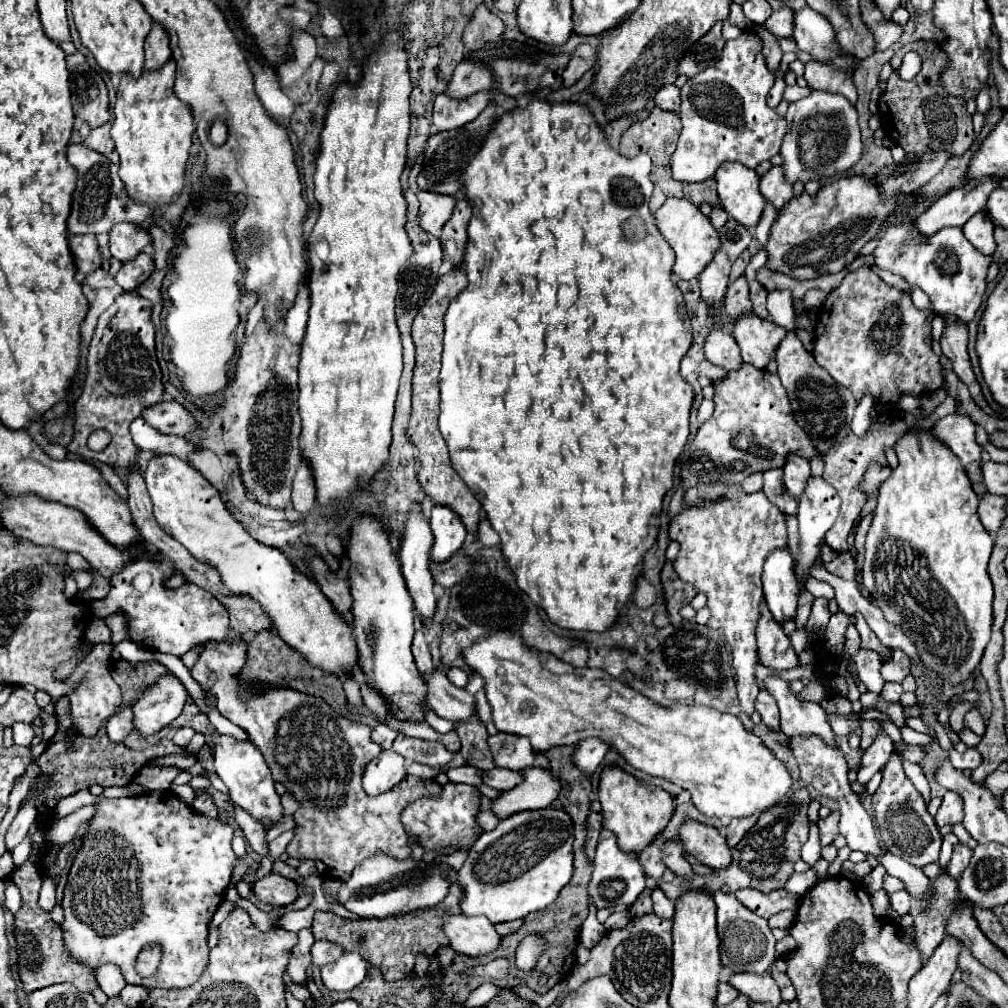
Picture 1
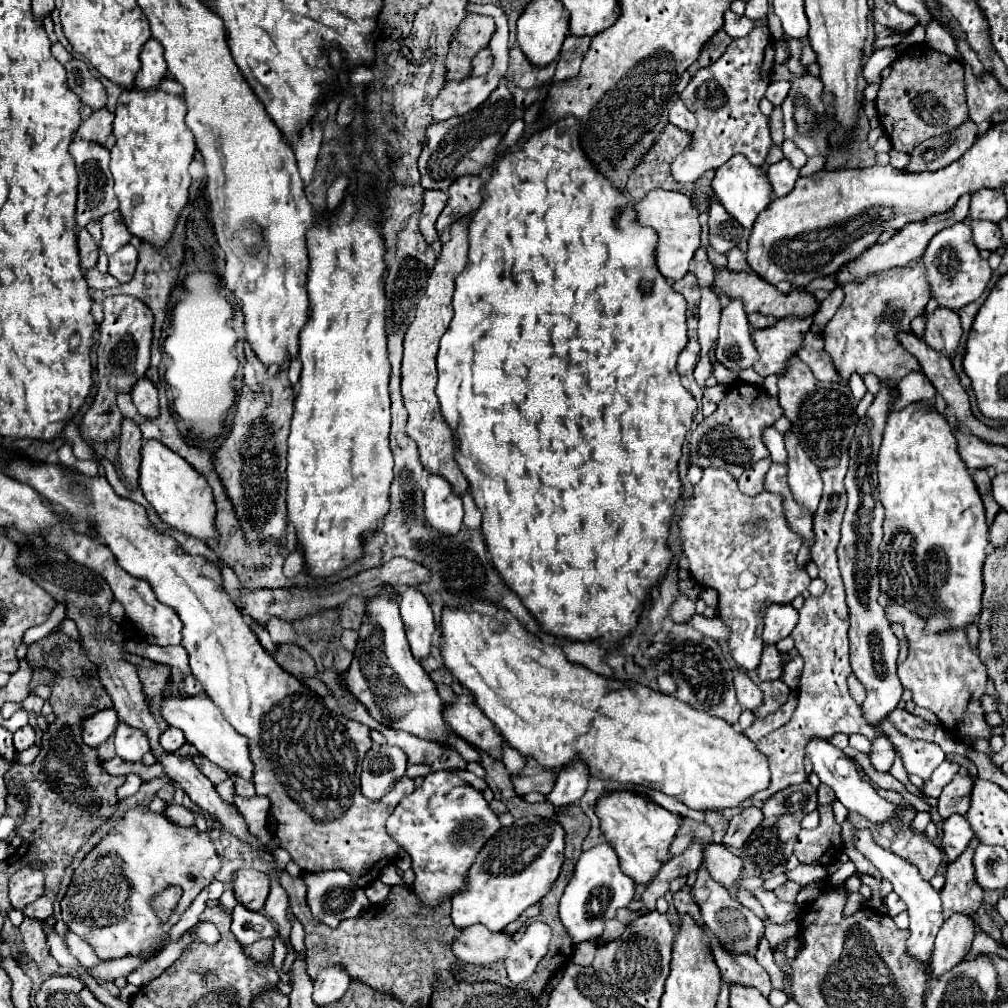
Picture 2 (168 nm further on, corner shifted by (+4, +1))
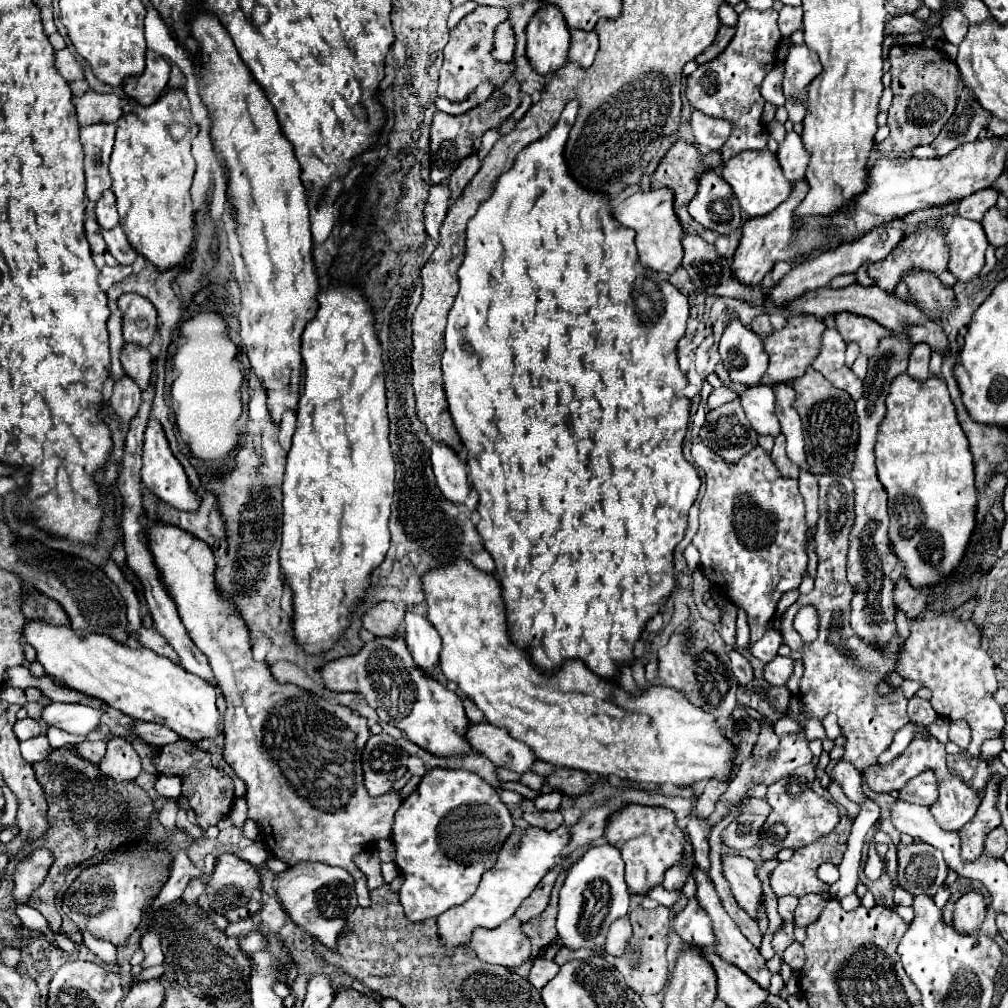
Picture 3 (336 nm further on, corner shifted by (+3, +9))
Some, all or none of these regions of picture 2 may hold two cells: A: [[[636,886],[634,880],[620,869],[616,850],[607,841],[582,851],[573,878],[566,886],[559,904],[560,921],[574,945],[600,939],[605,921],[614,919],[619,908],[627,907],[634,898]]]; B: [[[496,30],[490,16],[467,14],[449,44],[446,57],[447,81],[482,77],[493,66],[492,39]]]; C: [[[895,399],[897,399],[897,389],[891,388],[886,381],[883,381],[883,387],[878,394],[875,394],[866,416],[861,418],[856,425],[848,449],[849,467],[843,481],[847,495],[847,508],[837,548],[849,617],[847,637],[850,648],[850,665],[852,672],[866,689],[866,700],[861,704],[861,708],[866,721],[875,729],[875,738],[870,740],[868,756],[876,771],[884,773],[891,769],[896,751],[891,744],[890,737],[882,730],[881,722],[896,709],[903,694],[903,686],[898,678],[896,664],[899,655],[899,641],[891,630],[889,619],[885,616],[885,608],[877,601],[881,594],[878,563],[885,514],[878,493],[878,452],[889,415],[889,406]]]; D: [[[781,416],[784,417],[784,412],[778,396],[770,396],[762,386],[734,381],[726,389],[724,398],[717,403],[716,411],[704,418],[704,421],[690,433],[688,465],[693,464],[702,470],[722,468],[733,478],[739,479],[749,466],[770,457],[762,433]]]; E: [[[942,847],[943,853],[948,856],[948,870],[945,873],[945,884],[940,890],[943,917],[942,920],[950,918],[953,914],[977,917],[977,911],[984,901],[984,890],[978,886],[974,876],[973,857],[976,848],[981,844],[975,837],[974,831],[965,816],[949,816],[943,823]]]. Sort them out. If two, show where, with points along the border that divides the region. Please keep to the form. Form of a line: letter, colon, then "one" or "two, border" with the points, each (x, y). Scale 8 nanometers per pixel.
A: one
B: two, border (489, 47), (483, 47), (472, 58), (469, 76)
C: one
D: one
E: two, border (975, 837), (955, 859), (949, 861)

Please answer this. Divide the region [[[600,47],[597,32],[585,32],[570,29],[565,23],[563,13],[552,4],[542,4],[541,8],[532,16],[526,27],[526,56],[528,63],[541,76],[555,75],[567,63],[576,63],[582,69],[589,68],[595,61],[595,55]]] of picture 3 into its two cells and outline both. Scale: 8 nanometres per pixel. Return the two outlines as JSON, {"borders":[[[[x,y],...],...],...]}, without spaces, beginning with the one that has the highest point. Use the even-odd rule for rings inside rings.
{"borders":[[[[542,4],[526,27],[528,63],[541,76],[555,75],[568,63],[570,28],[563,13],[552,4]]],[[[570,29],[570,40],[568,63],[576,63],[582,69],[589,68],[595,61],[595,55],[600,47],[598,34],[595,29],[589,32]]]]}

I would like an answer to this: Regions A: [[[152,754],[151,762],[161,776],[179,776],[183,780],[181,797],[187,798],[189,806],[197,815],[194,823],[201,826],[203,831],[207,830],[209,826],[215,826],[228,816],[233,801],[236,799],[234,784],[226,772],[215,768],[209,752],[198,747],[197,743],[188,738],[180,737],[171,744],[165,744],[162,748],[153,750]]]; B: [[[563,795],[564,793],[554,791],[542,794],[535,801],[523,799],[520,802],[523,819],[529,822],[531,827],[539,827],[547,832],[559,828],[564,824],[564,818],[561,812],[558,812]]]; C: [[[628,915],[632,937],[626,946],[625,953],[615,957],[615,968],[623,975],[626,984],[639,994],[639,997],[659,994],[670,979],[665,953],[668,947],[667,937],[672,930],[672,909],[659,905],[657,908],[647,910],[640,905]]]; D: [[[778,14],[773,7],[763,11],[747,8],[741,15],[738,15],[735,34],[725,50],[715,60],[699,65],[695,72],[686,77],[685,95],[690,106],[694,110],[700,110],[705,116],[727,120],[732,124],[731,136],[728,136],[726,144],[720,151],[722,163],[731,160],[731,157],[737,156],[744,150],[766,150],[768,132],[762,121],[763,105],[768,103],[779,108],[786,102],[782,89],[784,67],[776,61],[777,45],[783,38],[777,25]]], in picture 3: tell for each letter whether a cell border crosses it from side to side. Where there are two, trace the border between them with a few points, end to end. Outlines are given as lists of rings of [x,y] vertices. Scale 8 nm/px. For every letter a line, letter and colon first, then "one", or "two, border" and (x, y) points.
A: one
B: two, border (534, 801), (533, 805), (538, 810), (557, 811)
C: one
D: two, border (776, 63), (766, 74), (760, 85), (760, 95), (766, 102)

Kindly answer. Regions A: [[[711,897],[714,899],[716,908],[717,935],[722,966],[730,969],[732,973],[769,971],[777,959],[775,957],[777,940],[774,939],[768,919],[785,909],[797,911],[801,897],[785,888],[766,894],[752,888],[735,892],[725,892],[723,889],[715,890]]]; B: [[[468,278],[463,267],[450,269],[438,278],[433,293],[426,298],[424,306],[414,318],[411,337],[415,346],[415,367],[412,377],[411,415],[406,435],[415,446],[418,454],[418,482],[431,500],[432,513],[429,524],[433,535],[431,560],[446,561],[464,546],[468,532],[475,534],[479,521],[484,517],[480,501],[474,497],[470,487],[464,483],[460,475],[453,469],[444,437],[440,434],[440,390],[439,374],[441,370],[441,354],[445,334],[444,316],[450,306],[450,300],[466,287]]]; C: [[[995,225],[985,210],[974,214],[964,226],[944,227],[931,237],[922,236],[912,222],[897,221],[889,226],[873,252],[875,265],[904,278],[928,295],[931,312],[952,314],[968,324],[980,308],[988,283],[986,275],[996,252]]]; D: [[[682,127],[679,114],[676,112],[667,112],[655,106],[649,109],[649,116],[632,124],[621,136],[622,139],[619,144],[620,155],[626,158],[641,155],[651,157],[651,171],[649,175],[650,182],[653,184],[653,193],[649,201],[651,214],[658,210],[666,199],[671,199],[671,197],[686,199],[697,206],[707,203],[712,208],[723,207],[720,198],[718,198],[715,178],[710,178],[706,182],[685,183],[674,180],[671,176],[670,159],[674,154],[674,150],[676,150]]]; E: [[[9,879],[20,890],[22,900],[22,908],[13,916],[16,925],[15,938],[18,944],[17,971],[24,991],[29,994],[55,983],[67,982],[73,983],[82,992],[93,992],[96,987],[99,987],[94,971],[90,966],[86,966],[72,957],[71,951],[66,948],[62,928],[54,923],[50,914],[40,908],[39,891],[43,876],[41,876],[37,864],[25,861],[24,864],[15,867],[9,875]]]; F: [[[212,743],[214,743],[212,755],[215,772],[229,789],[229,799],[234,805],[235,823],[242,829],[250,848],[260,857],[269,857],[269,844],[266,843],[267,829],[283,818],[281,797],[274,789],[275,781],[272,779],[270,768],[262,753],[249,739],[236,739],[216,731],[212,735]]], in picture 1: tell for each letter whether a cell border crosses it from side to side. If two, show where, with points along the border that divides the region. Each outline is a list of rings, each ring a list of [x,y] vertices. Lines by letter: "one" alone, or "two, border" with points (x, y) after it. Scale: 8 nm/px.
A: two, border (735, 892), (734, 895), (747, 908), (767, 920)
B: two, border (434, 504), (446, 504), (452, 508), (468, 531)
C: two, border (961, 228), (965, 238), (975, 248), (992, 255)
D: one
E: one
F: two, border (234, 805), (240, 805), (267, 828)

